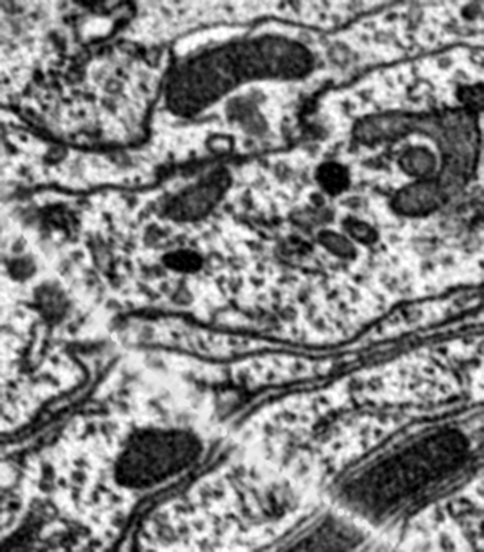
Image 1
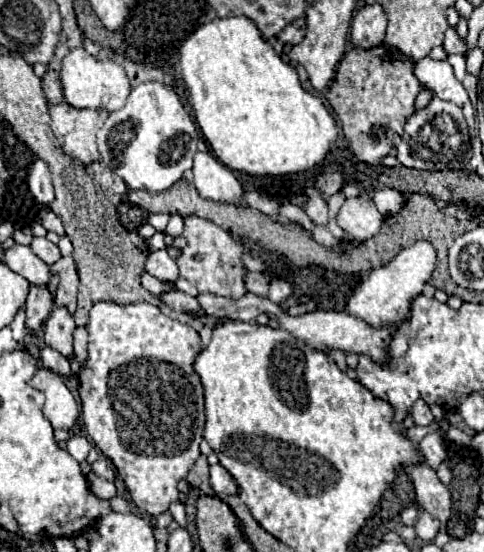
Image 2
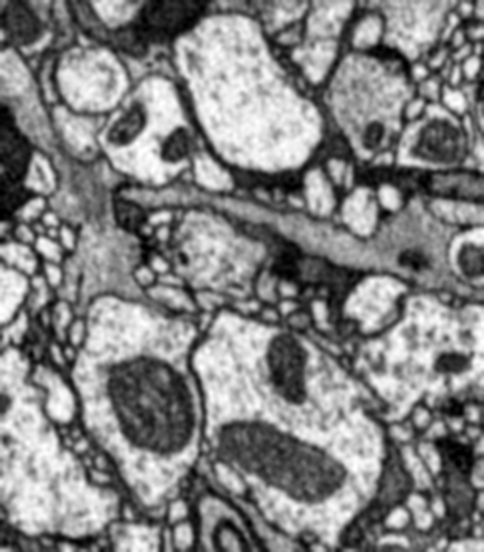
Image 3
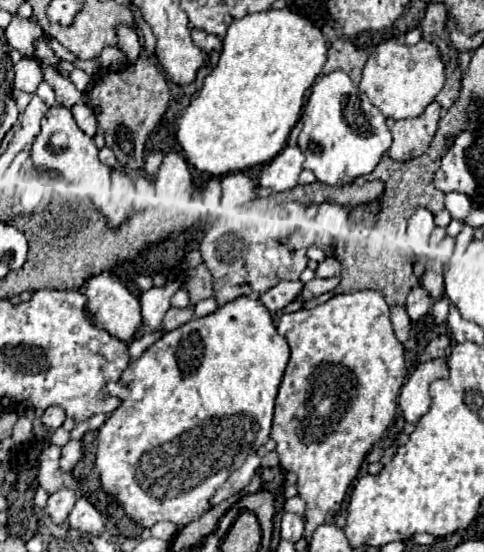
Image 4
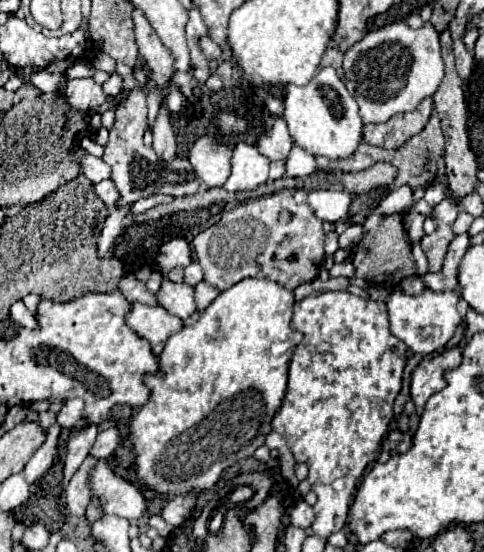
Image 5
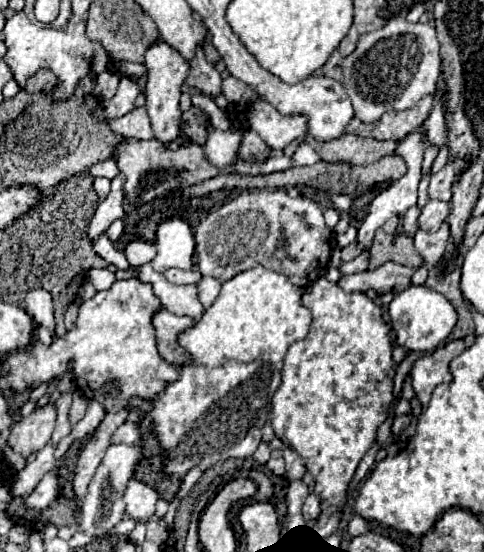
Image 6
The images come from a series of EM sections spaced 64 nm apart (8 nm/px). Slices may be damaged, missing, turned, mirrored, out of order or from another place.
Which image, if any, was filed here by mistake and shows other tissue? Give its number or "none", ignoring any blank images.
1

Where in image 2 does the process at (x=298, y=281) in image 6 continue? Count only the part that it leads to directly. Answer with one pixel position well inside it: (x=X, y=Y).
(x=211, y=262)

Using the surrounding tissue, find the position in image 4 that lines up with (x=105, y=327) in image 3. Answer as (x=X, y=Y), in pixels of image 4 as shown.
(x=370, y=325)

